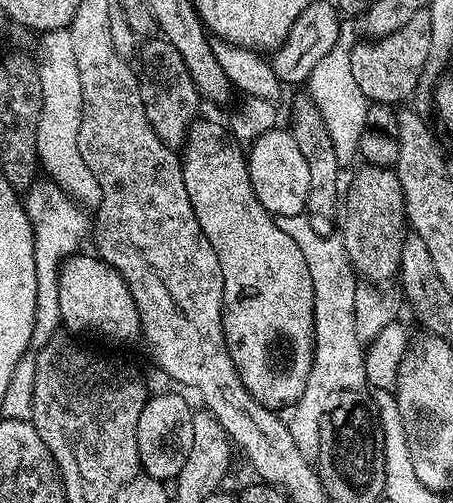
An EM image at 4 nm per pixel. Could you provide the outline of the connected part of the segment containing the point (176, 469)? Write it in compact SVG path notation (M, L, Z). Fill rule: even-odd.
M161 392L146 399L143 414L139 414L137 441L141 466L151 478L162 482L176 481L183 470L183 462L187 462L187 454L191 454L193 413L194 409L189 408L188 402L177 392Z

